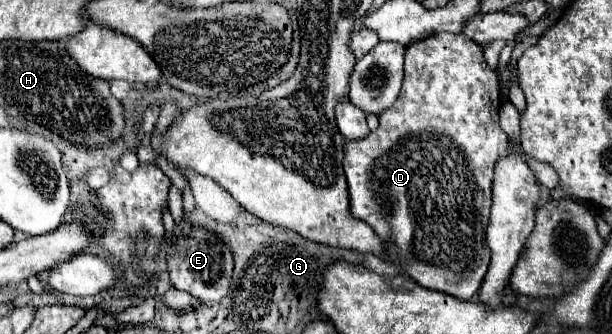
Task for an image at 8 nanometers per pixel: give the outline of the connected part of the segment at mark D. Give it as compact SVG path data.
M433 34L429 38L423 38L419 42L413 42L407 46L405 52L405 78L399 92L399 98L395 104L379 114L379 128L375 132L369 132L365 138L359 140L345 140L345 158L343 168L349 184L349 210L353 218L367 222L377 236L381 238L381 244L385 248L385 256L399 266L405 274L409 274L417 284L445 292L451 296L457 296L461 300L471 300L475 292L481 286L481 280L485 278L487 266L489 266L489 248L485 246L485 230L489 226L489 208L491 208L491 182L493 182L493 162L505 154L507 150L507 134L499 126L499 80L497 72L491 70L485 62L483 48L477 46L473 40L465 38L465 34Z

